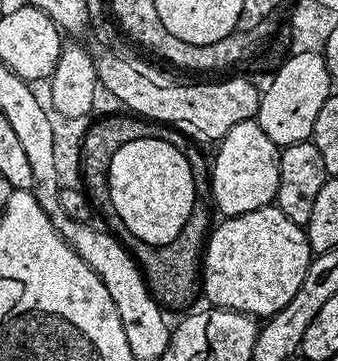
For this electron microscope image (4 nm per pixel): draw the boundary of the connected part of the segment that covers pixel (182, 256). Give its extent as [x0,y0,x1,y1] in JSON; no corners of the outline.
[112,209,209,310]

